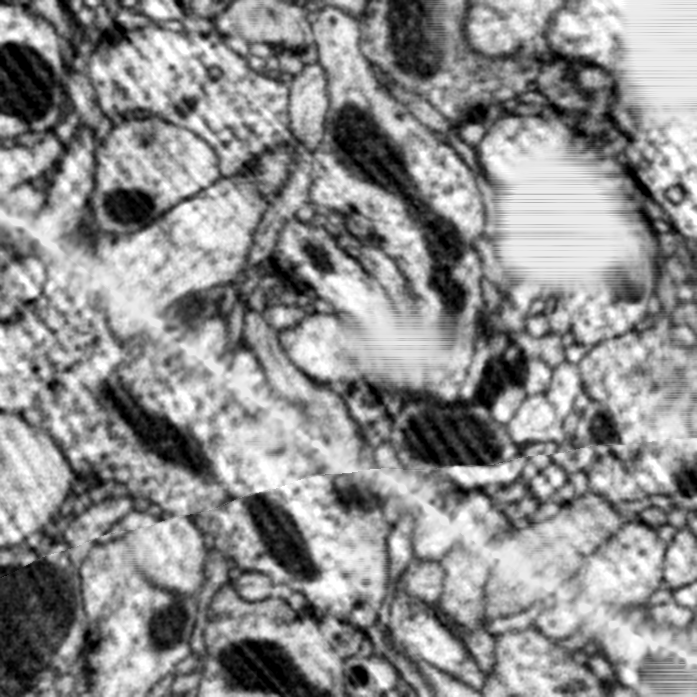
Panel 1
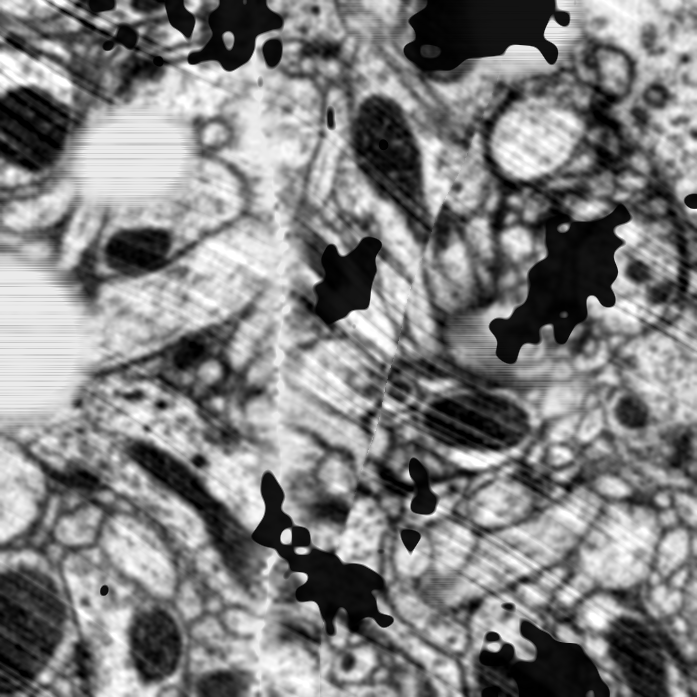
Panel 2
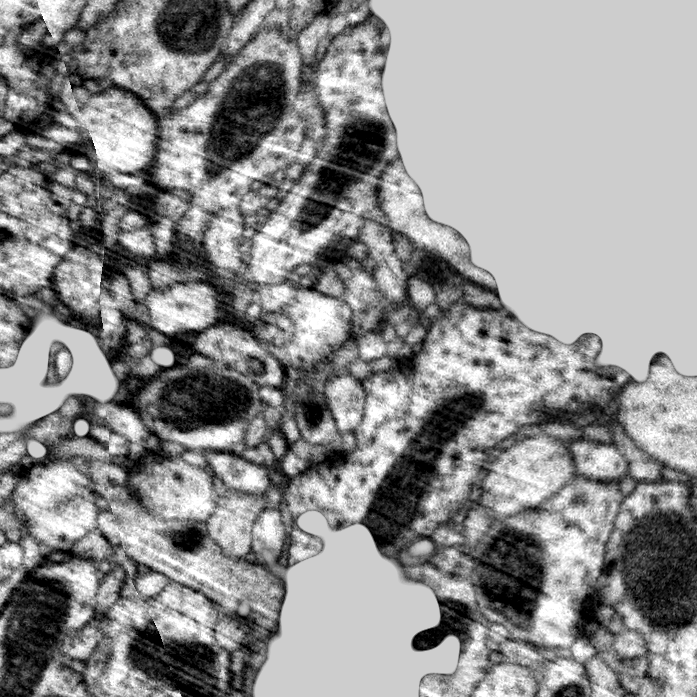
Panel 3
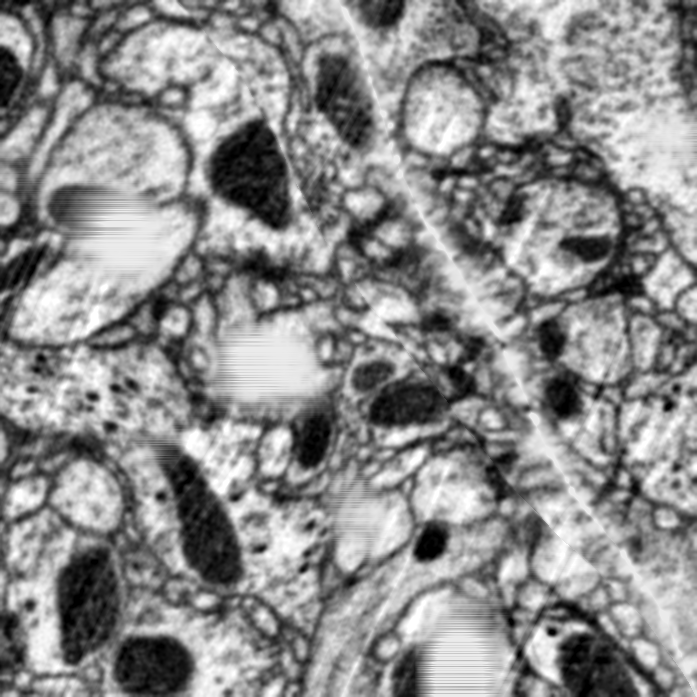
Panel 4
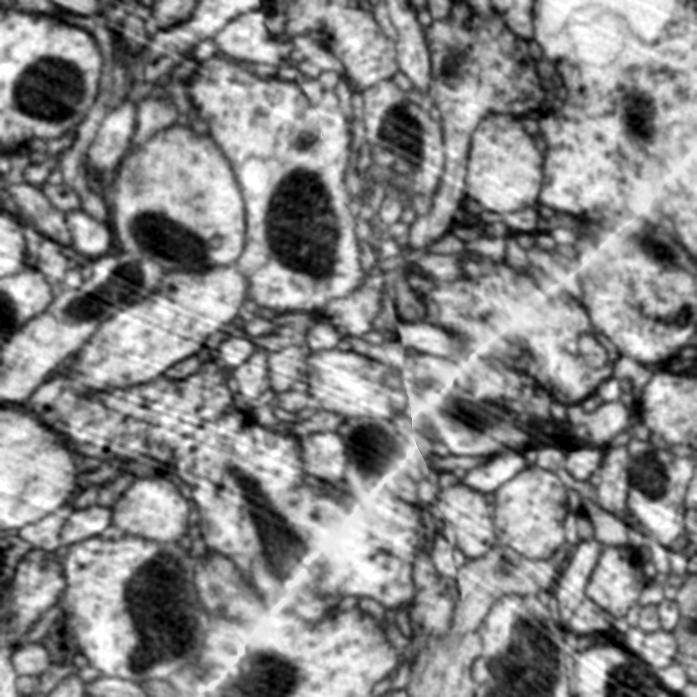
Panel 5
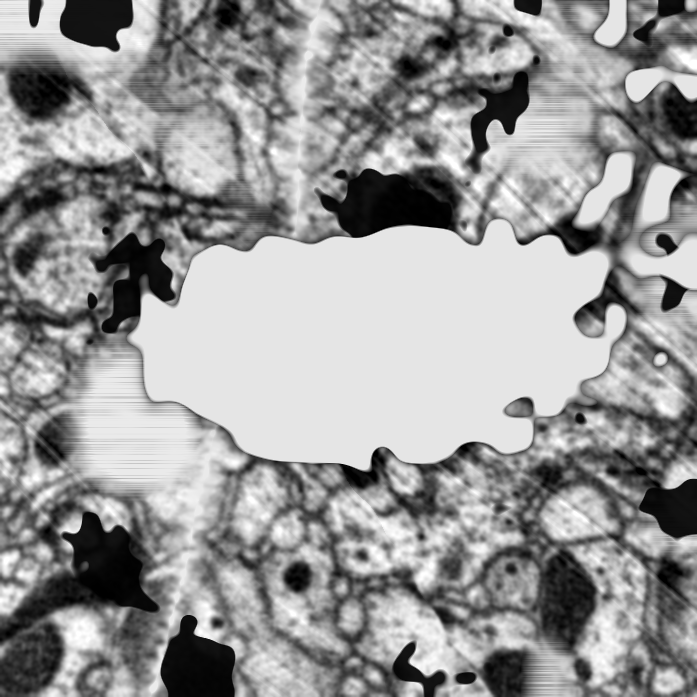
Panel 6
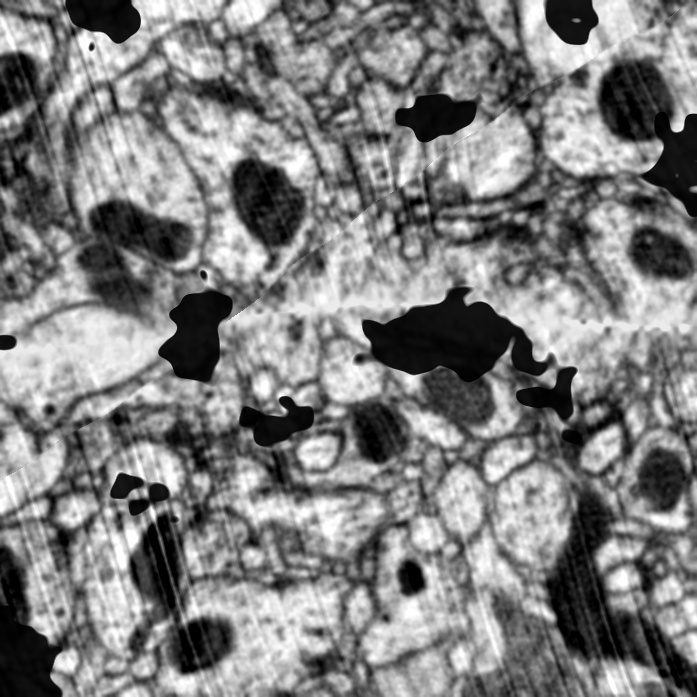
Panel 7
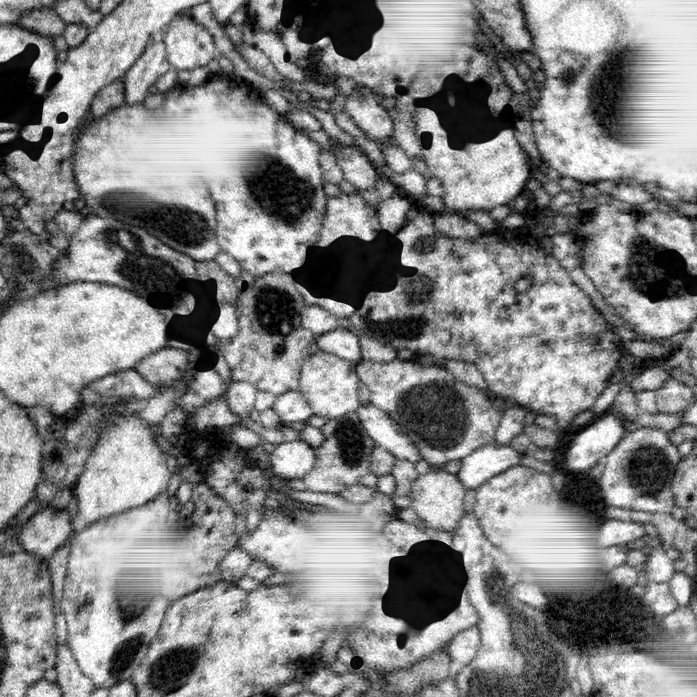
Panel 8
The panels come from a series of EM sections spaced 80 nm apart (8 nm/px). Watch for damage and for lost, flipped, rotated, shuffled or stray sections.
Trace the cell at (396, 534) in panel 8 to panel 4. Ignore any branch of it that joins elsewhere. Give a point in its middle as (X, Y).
(350, 549)

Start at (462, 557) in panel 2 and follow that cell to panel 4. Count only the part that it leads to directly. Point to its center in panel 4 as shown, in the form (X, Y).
(389, 518)

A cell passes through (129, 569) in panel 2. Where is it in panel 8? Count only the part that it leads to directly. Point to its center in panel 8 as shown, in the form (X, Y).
(126, 469)

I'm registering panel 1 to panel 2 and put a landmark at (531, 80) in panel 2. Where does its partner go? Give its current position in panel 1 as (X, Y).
(502, 103)

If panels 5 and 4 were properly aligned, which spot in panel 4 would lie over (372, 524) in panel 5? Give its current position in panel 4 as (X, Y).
(281, 530)

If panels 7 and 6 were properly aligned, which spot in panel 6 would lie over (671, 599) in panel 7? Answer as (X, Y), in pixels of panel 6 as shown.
(29, 552)

